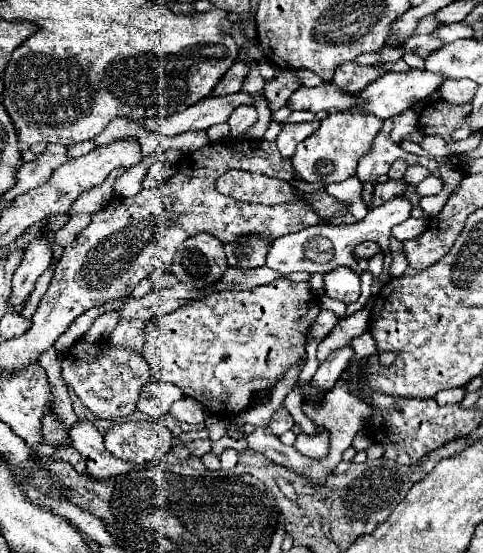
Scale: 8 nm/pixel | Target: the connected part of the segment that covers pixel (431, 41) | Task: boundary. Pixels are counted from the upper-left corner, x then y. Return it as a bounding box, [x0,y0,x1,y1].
[402,35,444,57]

